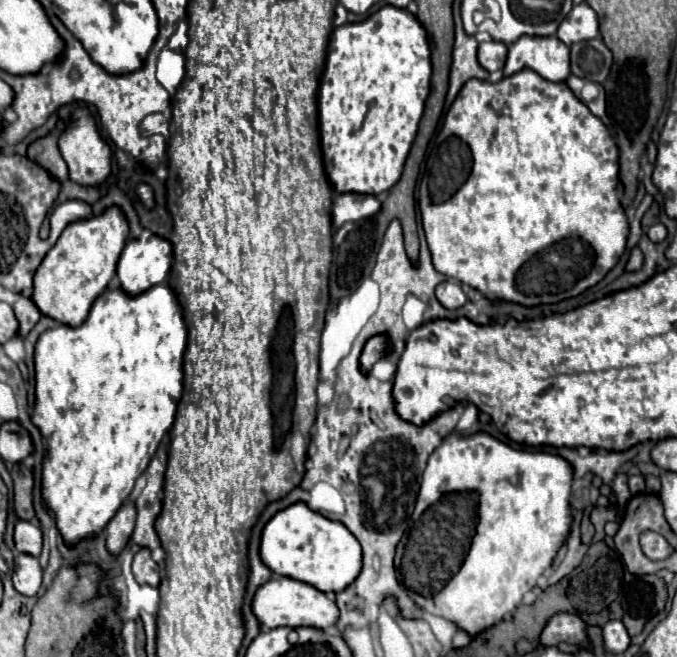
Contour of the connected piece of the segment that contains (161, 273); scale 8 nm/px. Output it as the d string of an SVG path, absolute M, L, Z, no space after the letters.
M153 234L151 238L133 238L127 242L117 264L121 288L127 294L141 294L143 290L165 282L173 262L171 242Z

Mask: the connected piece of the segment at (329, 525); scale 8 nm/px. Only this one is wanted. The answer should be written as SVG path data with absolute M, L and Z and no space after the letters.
M297 502L277 512L261 536L261 560L275 574L311 584L321 592L341 592L361 572L361 544L343 522L329 520Z

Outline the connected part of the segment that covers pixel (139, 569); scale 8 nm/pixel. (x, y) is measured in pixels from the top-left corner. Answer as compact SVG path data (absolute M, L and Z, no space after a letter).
M141 548L141 550L135 554L133 574L135 574L135 580L137 580L139 584L159 586L159 582L161 582L159 566L157 566L157 562L151 558L151 550L149 550L149 548Z

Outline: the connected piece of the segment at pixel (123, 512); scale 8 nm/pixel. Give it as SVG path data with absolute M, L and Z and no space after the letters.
M125 502L117 514L111 518L111 522L105 526L105 538L107 538L107 548L117 554L125 548L125 544L129 542L131 534L133 534L133 524L135 524L135 504L133 502Z

